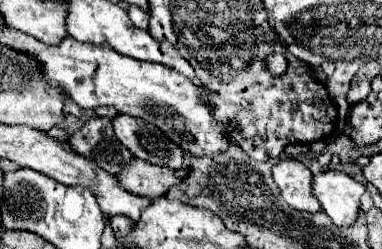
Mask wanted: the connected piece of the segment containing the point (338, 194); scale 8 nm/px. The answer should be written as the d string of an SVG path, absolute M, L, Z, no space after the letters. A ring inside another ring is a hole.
M323 170L313 176L313 196L337 226L351 226L357 220L363 192L363 184L339 170Z

